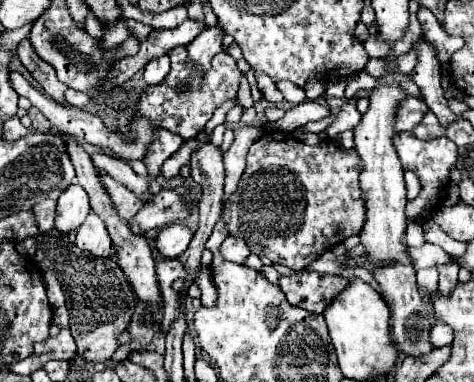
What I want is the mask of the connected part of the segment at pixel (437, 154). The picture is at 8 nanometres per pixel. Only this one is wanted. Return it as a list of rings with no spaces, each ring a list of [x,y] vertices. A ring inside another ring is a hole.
[[[399,132],[397,138],[393,138],[393,146],[397,150],[397,156],[401,160],[401,166],[403,170],[411,170],[419,176],[421,180],[421,194],[407,202],[407,208],[405,208],[405,214],[409,220],[415,220],[419,216],[425,216],[427,212],[437,210],[441,206],[441,192],[443,192],[443,186],[445,182],[449,182],[449,168],[457,162],[457,146],[455,142],[451,142],[449,138],[441,136],[441,138],[433,138],[433,140],[419,140],[413,136],[413,132]]]

